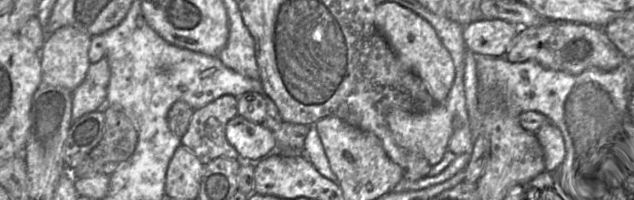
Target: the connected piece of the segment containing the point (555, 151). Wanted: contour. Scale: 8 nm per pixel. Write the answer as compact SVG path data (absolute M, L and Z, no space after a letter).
M551 122L543 124L535 133L545 156L546 173L555 174L565 165L566 148L561 130Z

